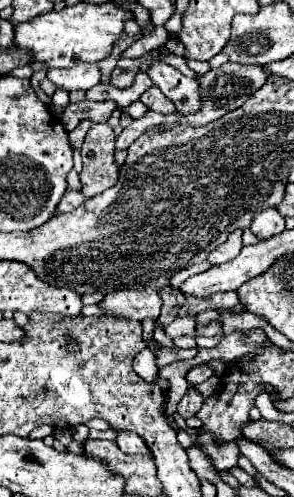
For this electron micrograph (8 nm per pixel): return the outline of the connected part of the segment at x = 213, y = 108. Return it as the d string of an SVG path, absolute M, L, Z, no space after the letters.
M226 62L224 66L210 70L204 76L198 76L200 90L202 90L202 110L196 114L180 116L180 124L204 126L212 120L224 116L226 112L240 108L248 100L248 96L252 96L260 86L264 86L266 80L268 80L268 72L264 70L264 66L244 66L244 64L234 64L234 62Z

